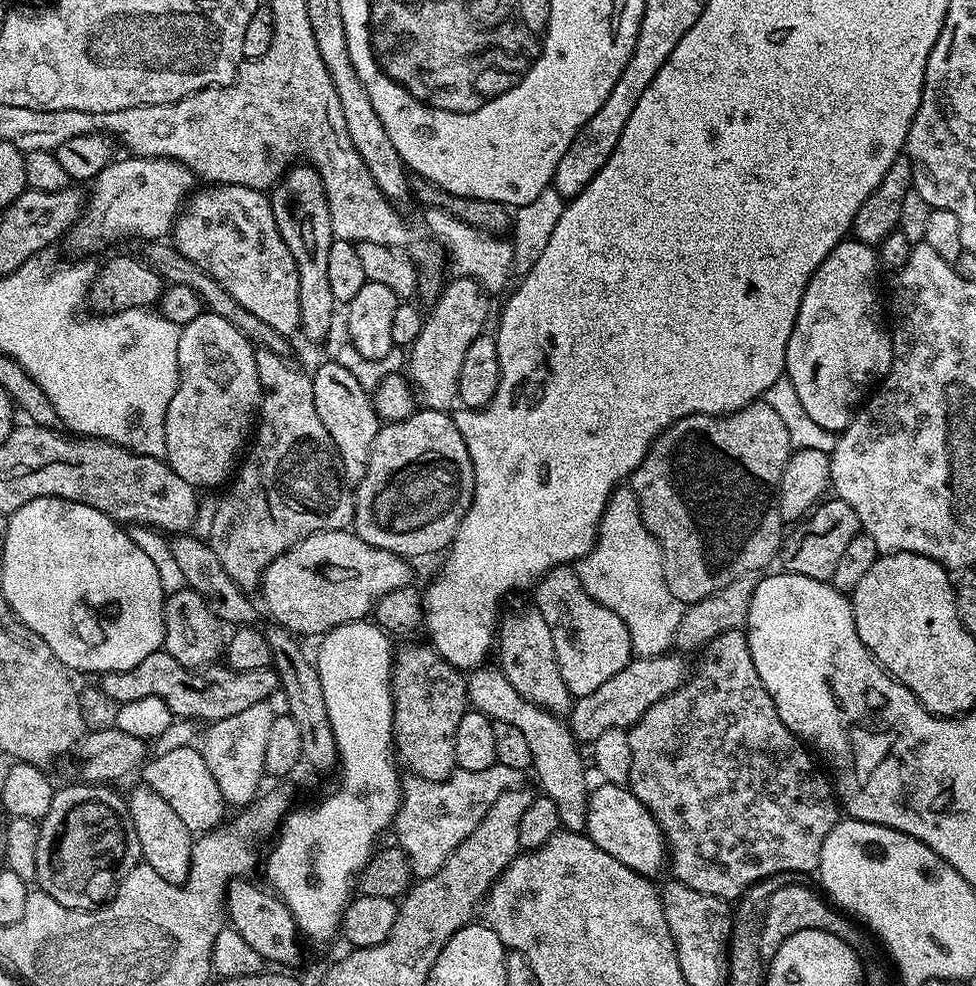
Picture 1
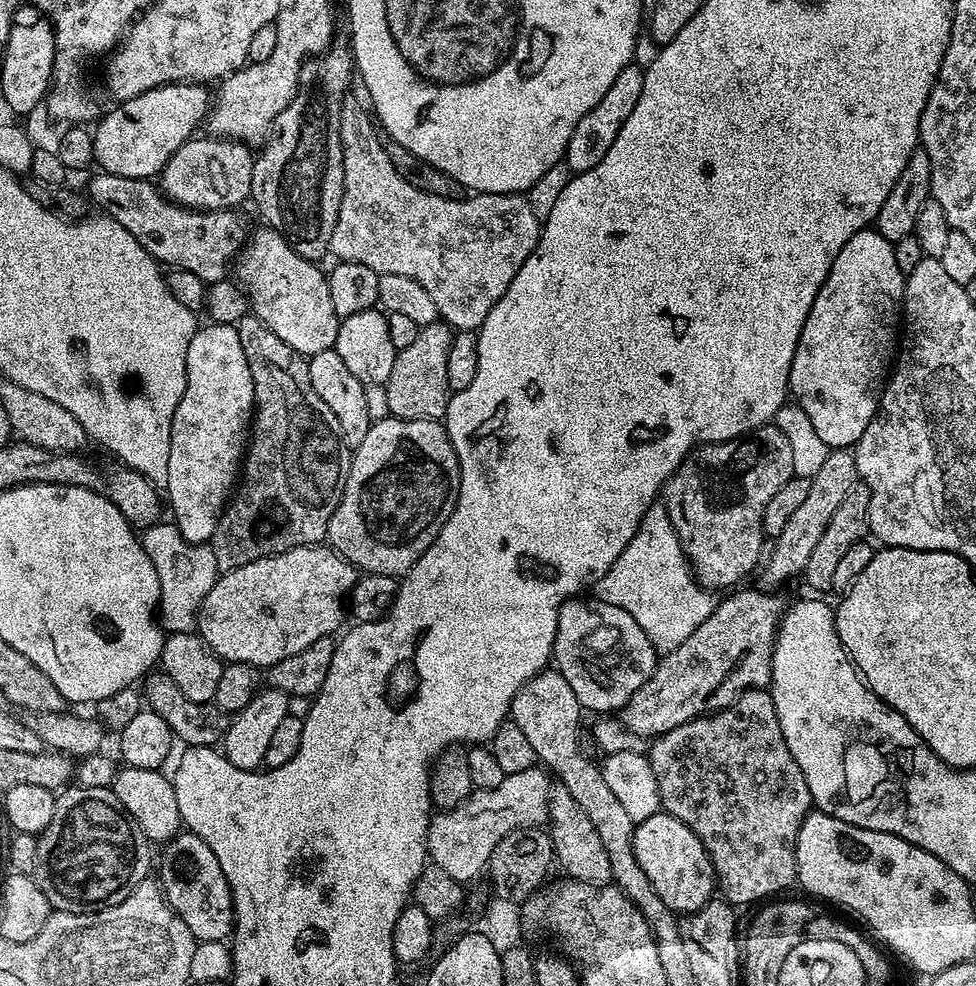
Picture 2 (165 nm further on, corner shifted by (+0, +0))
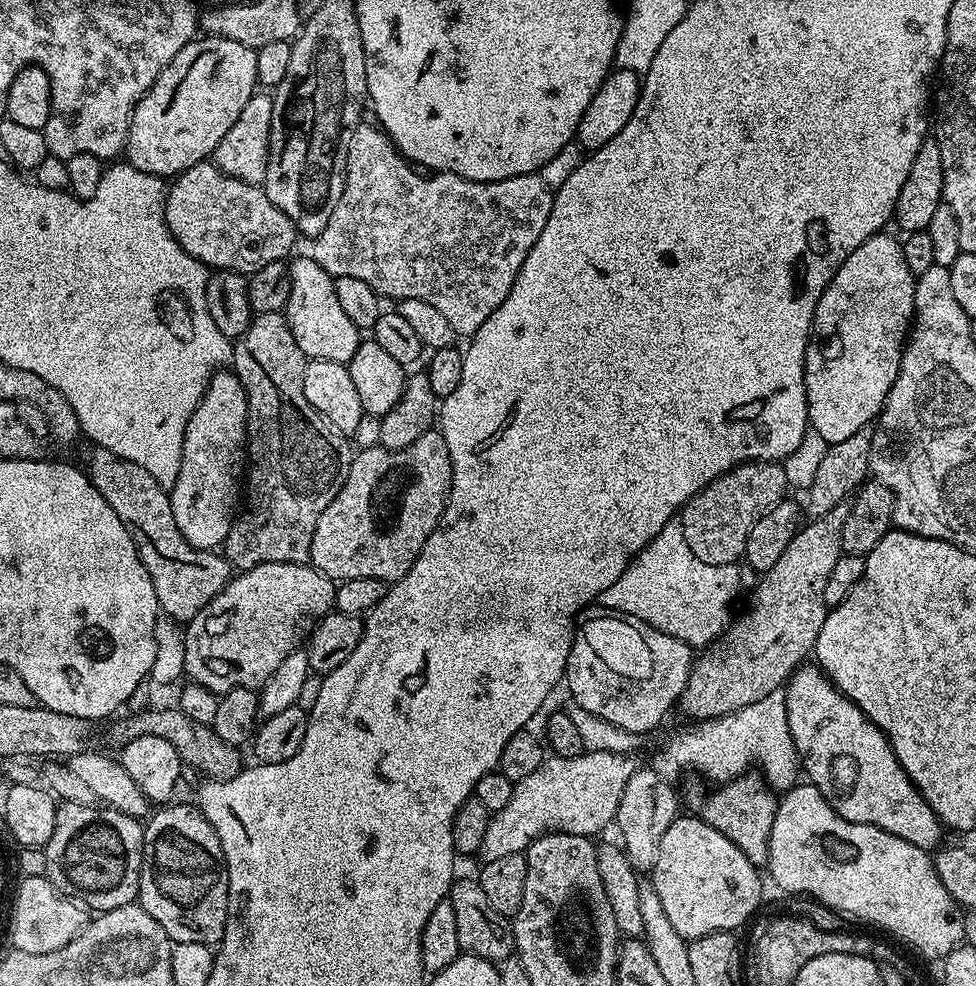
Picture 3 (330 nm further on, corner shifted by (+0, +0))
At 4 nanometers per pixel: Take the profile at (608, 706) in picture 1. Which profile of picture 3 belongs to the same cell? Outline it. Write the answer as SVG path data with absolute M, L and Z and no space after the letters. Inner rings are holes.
M842 503L828 514L809 519L797 531L790 546L786 546L786 554L782 554L778 563L757 579L760 581L752 592L752 605L725 627L715 646L695 657L688 684L678 701L679 711L684 711L692 722L718 720L726 714L742 710L742 706L750 706L750 702L766 698L766 694L781 691L787 685L789 676L813 655L818 630L822 630L822 622L826 622L830 611L826 606L826 581L830 578L830 570L834 570L834 562L845 555L842 530L846 527L847 513L848 504Z

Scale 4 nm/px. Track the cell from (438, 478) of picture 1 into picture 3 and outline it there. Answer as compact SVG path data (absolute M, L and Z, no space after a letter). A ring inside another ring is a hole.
M438 430L422 434L422 438L410 442L410 446L406 446L402 450L390 450L379 446L359 449L352 457L350 474L346 474L346 482L342 486L342 490L338 490L334 502L330 502L330 506L326 506L326 510L322 510L322 518L318 518L318 526L314 530L314 538L312 539L312 559L310 561L312 567L322 574L326 574L333 582L349 580L350 578L374 578L385 582L395 582L402 579L414 566L422 546L426 546L426 538L430 538L430 534L438 526L438 522L444 513L444 507L448 504L448 495L451 489L452 463L450 462L450 450L446 450L446 438Z

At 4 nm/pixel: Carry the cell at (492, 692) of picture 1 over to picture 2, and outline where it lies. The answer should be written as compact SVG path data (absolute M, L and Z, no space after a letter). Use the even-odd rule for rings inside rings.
M559 782L553 783L548 803L548 824L552 838L552 854L557 865L564 867L565 877L587 884L610 884L610 861L606 849L598 838L590 817L582 811L582 806L570 798L570 790Z

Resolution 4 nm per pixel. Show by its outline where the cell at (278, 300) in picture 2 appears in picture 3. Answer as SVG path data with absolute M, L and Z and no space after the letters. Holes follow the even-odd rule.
M304 254L296 261L288 264L290 274L290 298L283 313L288 318L290 334L294 334L294 342L302 350L308 360L325 360L348 364L354 358L354 350L358 350L362 339L361 329L350 322L350 317L342 311L338 303L338 294L334 294L334 277L311 255Z

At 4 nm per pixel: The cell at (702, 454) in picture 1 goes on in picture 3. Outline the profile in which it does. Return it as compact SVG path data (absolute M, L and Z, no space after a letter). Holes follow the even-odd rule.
M752 460L731 468L682 505L678 519L684 527L686 542L690 542L690 550L707 564L737 563L746 550L746 538L750 538L754 522L772 505L785 499L788 491L783 463Z

